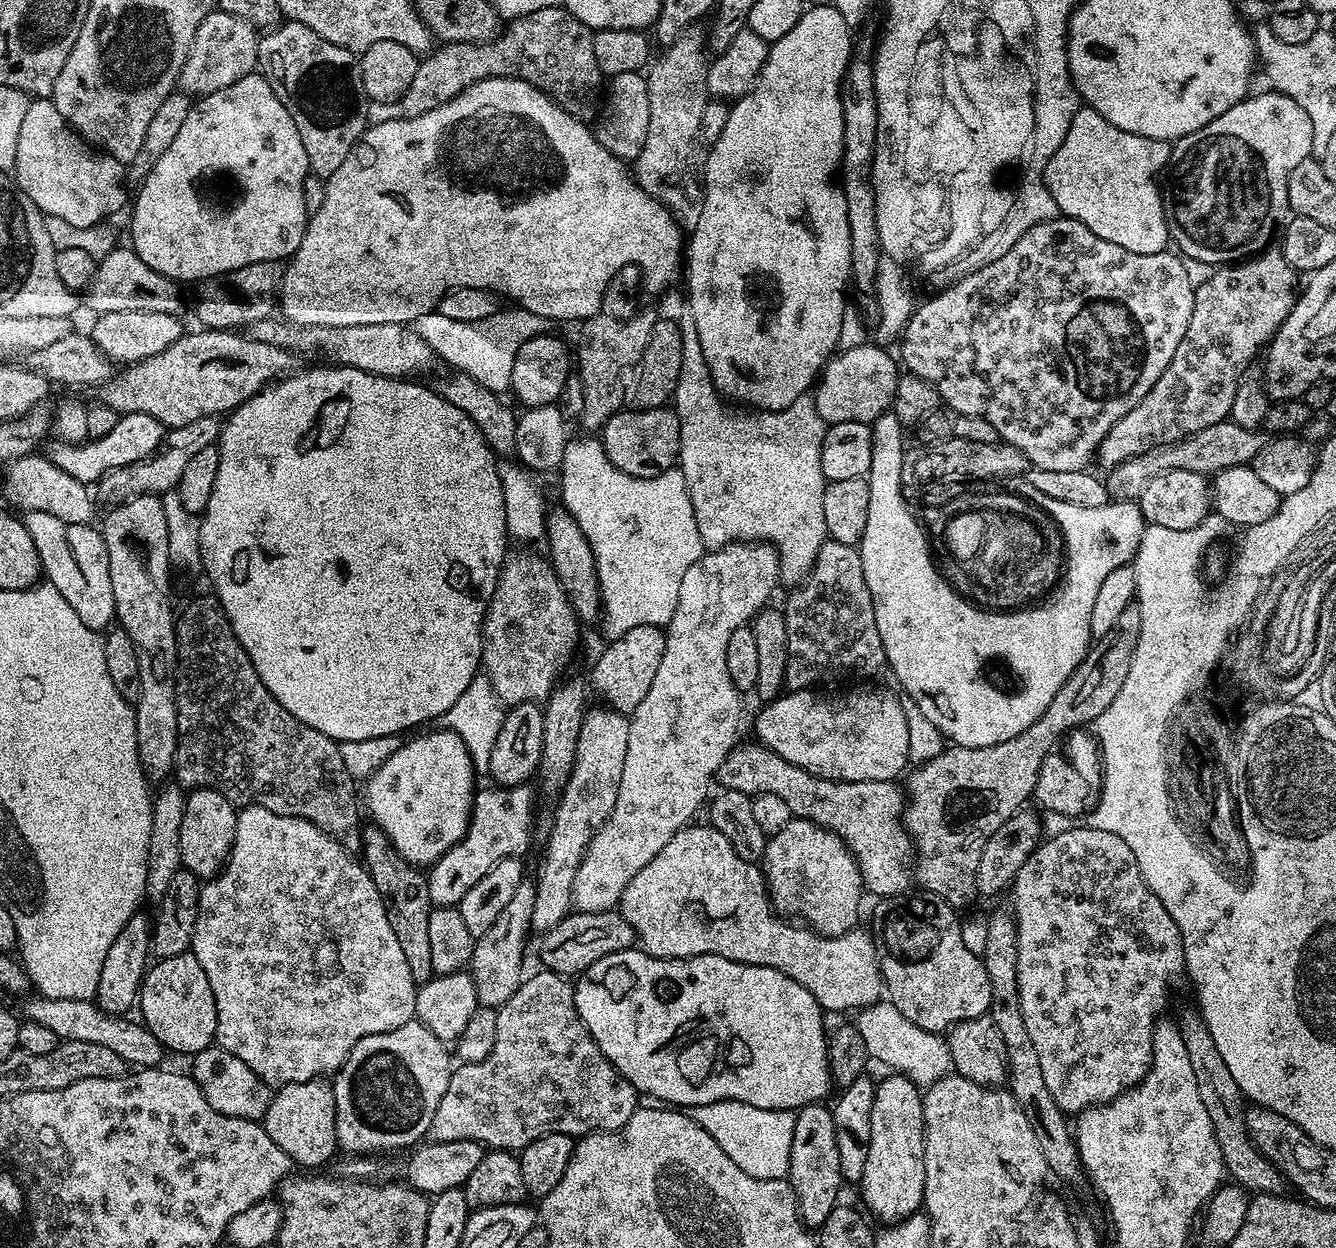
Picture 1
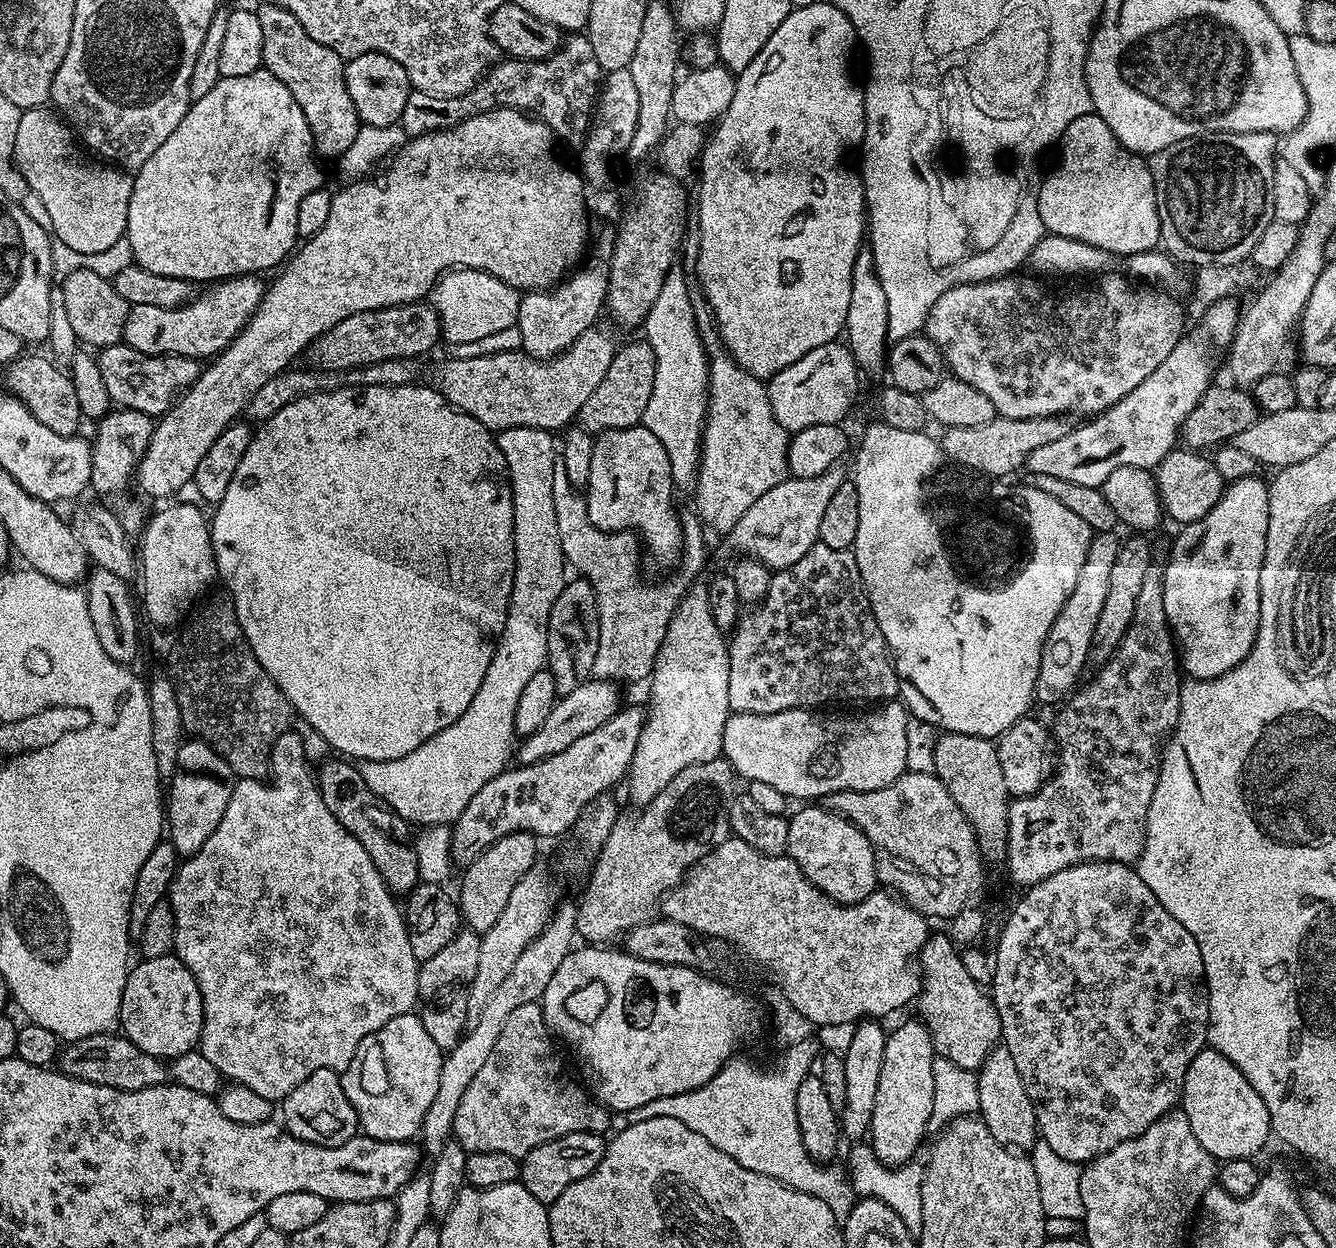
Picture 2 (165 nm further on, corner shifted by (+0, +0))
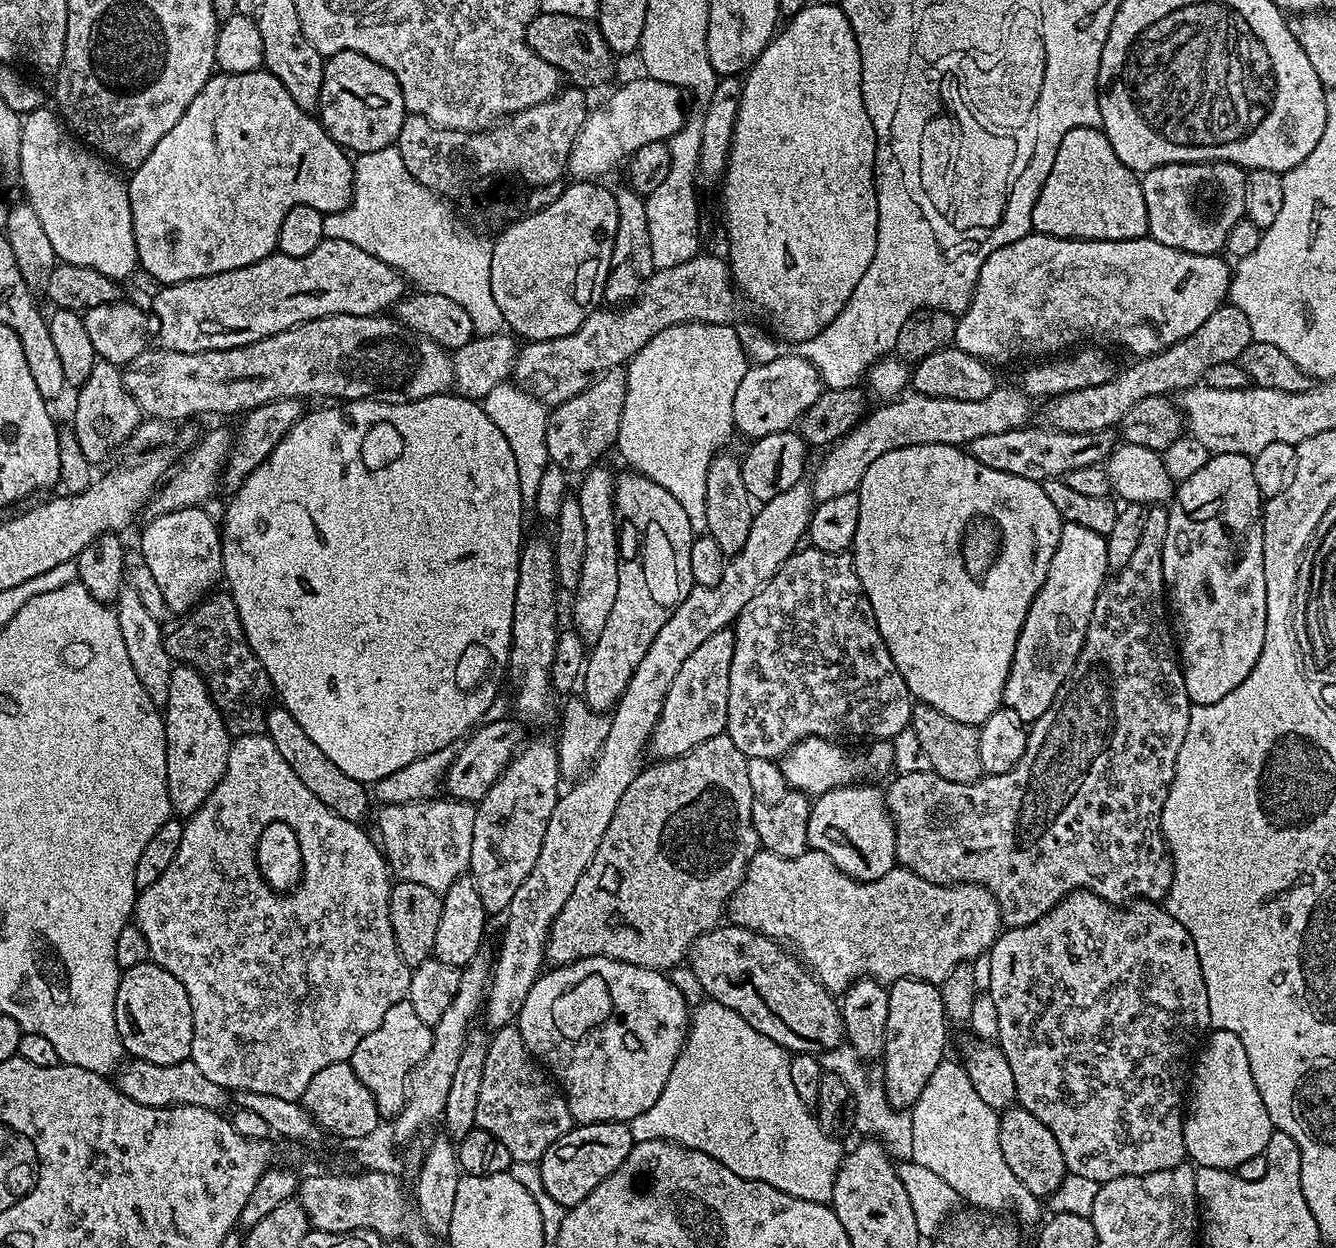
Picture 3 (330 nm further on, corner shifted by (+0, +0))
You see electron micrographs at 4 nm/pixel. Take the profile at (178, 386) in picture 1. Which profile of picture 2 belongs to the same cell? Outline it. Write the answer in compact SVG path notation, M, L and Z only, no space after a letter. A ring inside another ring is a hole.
M431 303L399 304L393 308L366 310L362 314L350 314L350 318L342 318L338 326L323 332L308 347L306 357L313 369L346 373L352 368L370 366L383 360L421 358L436 343L439 345L441 340L440 316Z

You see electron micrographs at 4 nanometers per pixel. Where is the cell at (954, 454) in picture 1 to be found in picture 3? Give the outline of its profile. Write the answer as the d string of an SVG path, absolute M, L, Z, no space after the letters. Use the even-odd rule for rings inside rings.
M1230 302L1214 310L1194 334L1174 342L1164 352L1137 359L1136 364L1115 373L1112 379L1102 382L1102 386L1090 386L1086 390L1074 390L1064 396L1054 396L1047 401L1044 408L1043 427L1053 432L1069 432L1070 434L1090 434L1091 432L1107 432L1115 429L1120 420L1134 406L1134 402L1142 402L1142 398L1151 396L1168 396L1179 394L1185 388L1194 388L1204 379L1209 368L1222 363L1239 361L1242 350L1253 342L1250 321L1242 310L1238 310Z

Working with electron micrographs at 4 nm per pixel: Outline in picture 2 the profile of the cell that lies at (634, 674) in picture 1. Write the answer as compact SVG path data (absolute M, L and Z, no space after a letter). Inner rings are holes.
M589 678L583 684L579 684L574 690L563 693L557 699L554 710L550 710L550 715L546 722L534 734L523 737L515 749L514 756L520 764L533 764L542 758L550 758L554 754L559 754L561 750L566 750L570 742L578 742L578 738L583 738L590 734L590 730L598 730L615 712L619 712L622 707L620 692L615 683L606 680Z

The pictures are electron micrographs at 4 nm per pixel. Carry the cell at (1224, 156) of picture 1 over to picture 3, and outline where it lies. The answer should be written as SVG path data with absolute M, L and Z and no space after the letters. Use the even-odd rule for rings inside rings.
M1209 160L1206 164L1163 164L1157 168L1152 168L1149 172L1143 173L1140 181L1142 194L1146 198L1146 214L1148 215L1148 236L1151 237L1161 248L1177 248L1183 252L1193 252L1210 256L1219 253L1227 245L1230 230L1234 230L1236 223L1245 219L1244 211L1246 210L1246 186L1248 178L1245 169L1240 168L1237 164L1227 164L1221 160Z

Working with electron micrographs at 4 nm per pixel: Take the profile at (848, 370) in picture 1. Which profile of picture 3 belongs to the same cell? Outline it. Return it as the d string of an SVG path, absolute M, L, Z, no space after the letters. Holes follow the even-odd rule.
M789 354L769 364L753 364L734 393L735 431L752 440L760 440L766 434L787 432L814 402L818 402L821 391L818 370L806 362L806 358Z

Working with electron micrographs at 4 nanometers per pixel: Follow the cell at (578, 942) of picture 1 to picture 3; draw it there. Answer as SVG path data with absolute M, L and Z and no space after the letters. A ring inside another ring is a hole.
M717 926L698 937L686 957L687 967L692 967L692 976L707 999L730 1006L758 1034L766 1034L766 1038L792 1054L819 1054L845 1043L844 1019L837 997L827 992L787 947L760 932L724 927Z

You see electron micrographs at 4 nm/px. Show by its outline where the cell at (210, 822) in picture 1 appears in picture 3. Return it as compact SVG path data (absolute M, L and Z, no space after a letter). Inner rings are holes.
M177 663L170 674L170 690L162 705L166 734L166 782L172 811L177 817L193 816L210 798L226 774L226 758L233 737L208 692L208 683L191 664Z

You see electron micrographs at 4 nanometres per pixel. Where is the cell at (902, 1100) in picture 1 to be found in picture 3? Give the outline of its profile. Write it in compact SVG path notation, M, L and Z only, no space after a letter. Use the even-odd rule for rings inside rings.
M897 980L888 988L890 1010L886 1013L886 1046L882 1057L886 1098L895 1109L908 1110L926 1090L926 1082L930 1082L930 1074L938 1070L940 1063L946 1058L944 1047L948 1044L948 1028L950 1022L946 1018L942 1006L942 994L937 985L925 980Z

